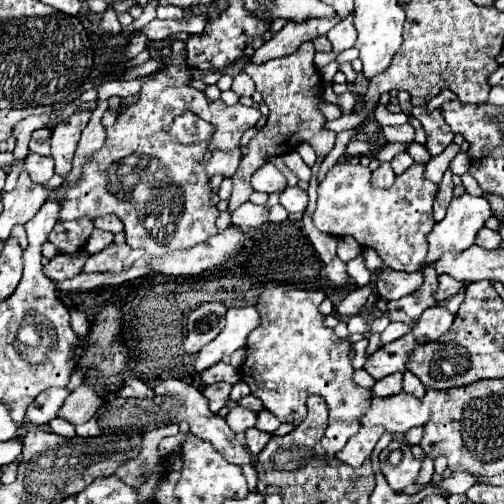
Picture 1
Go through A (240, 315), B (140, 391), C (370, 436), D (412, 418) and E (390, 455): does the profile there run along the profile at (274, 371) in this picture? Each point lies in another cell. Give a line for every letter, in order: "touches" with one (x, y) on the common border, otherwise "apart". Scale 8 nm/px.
A: touches (255, 326)
B: apart
C: touches (346, 441)
D: touches (366, 411)
E: apart

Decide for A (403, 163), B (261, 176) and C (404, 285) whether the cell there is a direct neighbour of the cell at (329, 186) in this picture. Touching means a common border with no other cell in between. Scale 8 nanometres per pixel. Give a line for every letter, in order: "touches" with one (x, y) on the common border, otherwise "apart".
A: touches (405, 170)
B: apart
C: touches (402, 270)

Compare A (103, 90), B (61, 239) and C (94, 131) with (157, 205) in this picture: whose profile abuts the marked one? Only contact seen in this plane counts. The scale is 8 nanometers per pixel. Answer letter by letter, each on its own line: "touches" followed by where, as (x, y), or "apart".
A: touches (141, 86)
B: touches (76, 219)
C: touches (87, 160)

